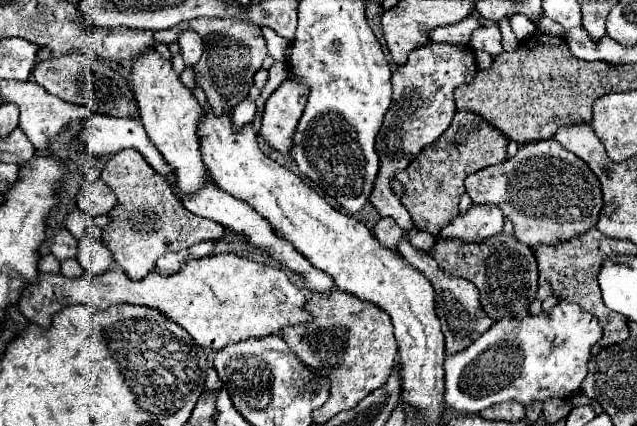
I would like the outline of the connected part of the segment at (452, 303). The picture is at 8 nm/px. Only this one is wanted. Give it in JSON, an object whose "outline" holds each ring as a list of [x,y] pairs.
{"outline":[[[403,237],[403,245],[399,245],[399,255],[403,259],[407,259],[409,265],[413,265],[417,271],[421,271],[431,281],[431,285],[435,289],[435,311],[437,311],[437,317],[441,321],[441,331],[445,335],[445,351],[457,353],[457,351],[469,347],[477,337],[481,337],[487,331],[487,327],[493,321],[481,309],[479,291],[475,289],[475,285],[471,285],[467,279],[449,277],[429,253],[411,247],[411,243],[407,241],[407,237]]]}

